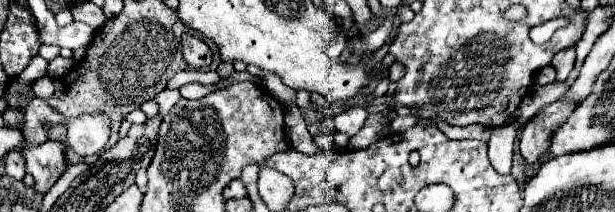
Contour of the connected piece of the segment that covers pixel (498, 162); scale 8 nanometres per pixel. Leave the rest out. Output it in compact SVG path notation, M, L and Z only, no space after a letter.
M509 125L497 127L497 131L493 131L489 137L489 159L499 173L509 173L511 169L515 137L517 137L517 131Z

